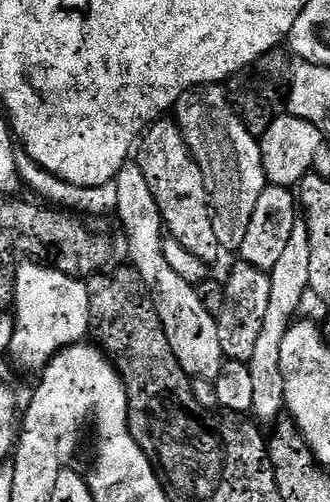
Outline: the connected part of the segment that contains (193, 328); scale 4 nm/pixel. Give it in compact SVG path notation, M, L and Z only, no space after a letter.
M129 161L116 174L114 180L118 185L118 205L116 211L120 221L128 233L128 255L131 266L139 271L148 287L154 292L156 309L164 326L166 337L176 355L181 372L192 375L196 379L216 380L226 362L224 346L220 336L220 324L217 316L211 315L202 305L199 290L187 279L180 276L179 270L168 260L164 252L166 228L160 212L158 201L150 189L150 181L146 179L139 162Z

